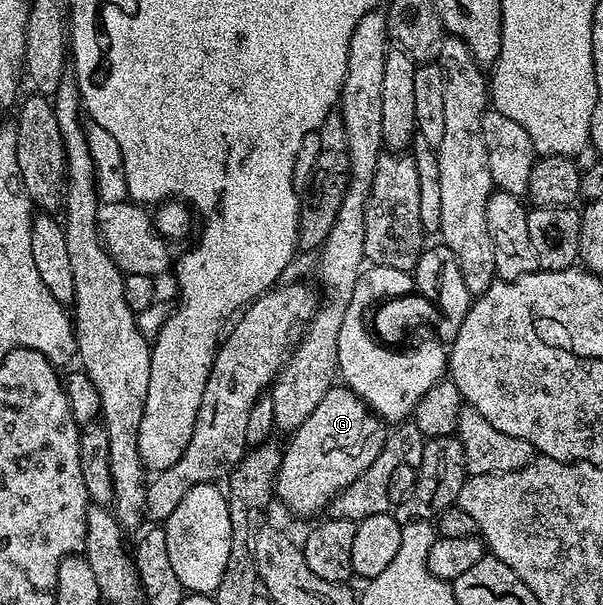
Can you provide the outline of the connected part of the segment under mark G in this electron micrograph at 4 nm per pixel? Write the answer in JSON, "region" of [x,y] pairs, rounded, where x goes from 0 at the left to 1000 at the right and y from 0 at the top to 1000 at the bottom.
{"region":[[[554,638],[544,646],[541,658],[527,664],[521,684],[514,684],[514,691],[507,691],[507,698],[501,698],[501,704],[494,704],[489,714],[483,716],[479,727],[484,729],[469,736],[469,754],[456,797],[456,825],[464,825],[491,853],[536,848],[551,831],[552,820],[574,810],[574,803],[580,803],[602,780],[614,777],[614,764],[620,764],[620,757],[637,752],[637,707],[638,696],[597,661],[594,651],[587,651],[574,638]]]}

